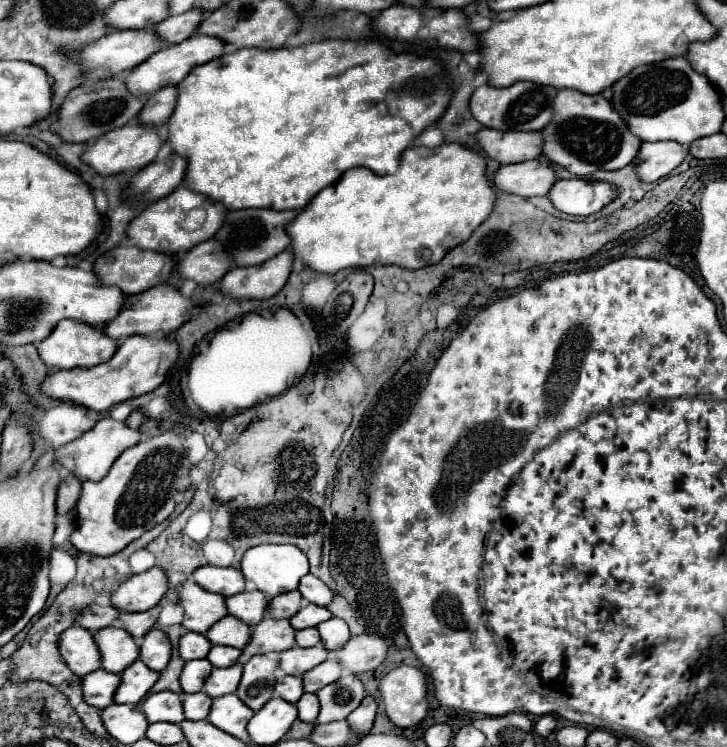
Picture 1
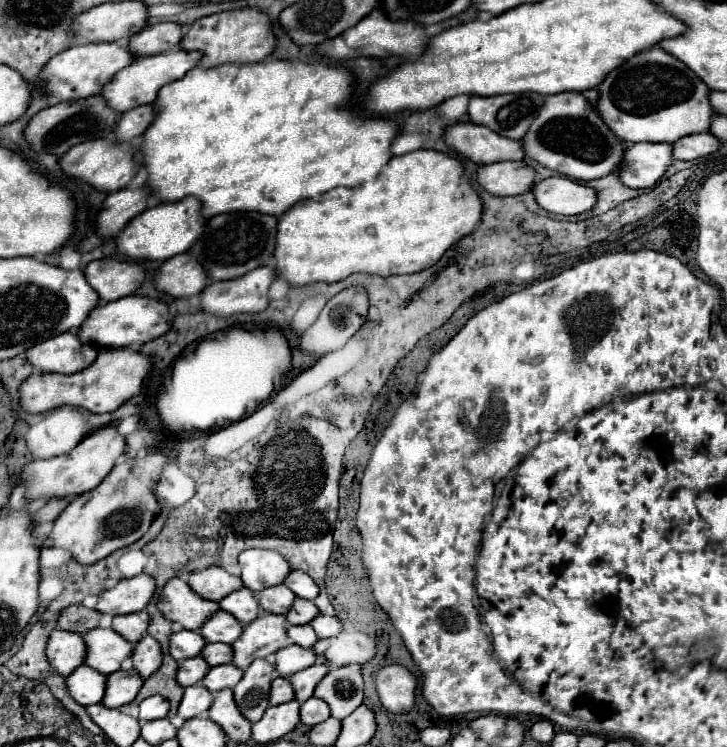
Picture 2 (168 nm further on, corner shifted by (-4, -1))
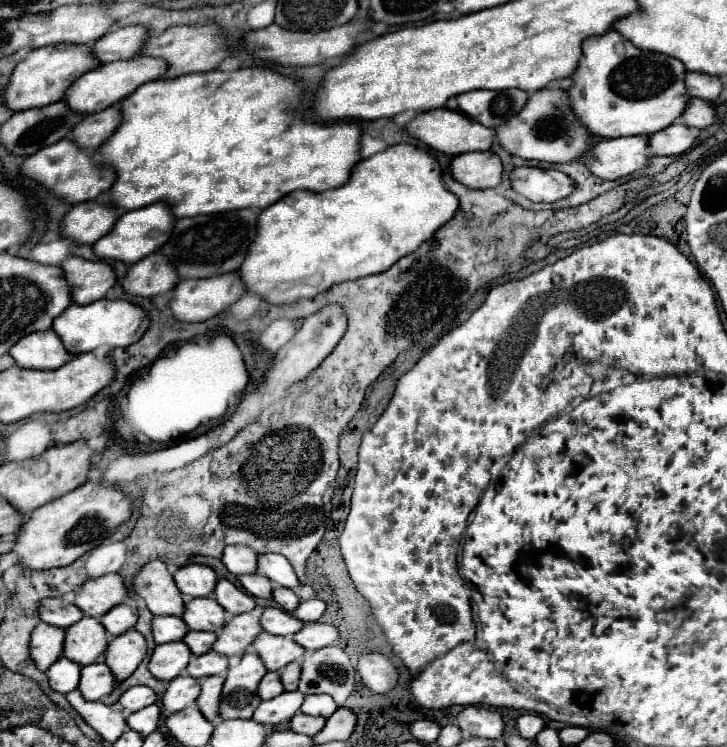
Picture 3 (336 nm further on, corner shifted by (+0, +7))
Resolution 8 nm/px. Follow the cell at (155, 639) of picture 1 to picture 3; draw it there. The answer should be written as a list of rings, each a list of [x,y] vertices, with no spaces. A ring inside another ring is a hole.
[[[130,629],[128,633],[110,641],[104,663],[112,669],[114,677],[120,677],[118,681],[124,681],[138,669],[144,657],[146,657],[146,639],[136,629]]]

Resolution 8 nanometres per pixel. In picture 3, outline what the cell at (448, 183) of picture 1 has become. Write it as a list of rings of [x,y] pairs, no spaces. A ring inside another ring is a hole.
[[[404,143],[392,145],[392,147],[372,155],[368,159],[362,159],[354,167],[352,177],[350,177],[350,181],[346,185],[336,187],[336,189],[328,189],[328,191],[322,191],[322,193],[294,191],[294,193],[282,197],[280,201],[276,201],[274,205],[270,205],[268,209],[264,209],[260,213],[260,219],[258,219],[260,221],[260,225],[258,225],[258,241],[254,241],[254,245],[250,247],[250,257],[246,257],[246,263],[242,263],[240,275],[242,275],[242,281],[244,281],[244,285],[246,285],[246,289],[250,293],[258,293],[270,303],[292,303],[292,301],[298,301],[302,297],[314,297],[316,293],[326,291],[334,283],[352,281],[352,279],[358,279],[358,277],[366,277],[366,275],[374,275],[374,273],[382,273],[382,271],[390,269],[398,259],[414,253],[422,243],[430,241],[434,237],[434,233],[442,225],[446,225],[456,213],[458,213],[458,197],[444,187],[444,183],[442,183],[442,167],[436,161],[436,157],[430,155],[428,151],[420,151],[414,145],[404,145]]]

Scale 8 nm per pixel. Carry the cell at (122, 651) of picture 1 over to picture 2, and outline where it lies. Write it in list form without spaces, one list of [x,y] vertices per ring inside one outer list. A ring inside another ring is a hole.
[[[96,627],[82,635],[82,639],[86,643],[84,663],[102,675],[118,671],[122,661],[132,653],[132,643],[126,643],[126,639],[118,637],[118,633],[112,629]]]

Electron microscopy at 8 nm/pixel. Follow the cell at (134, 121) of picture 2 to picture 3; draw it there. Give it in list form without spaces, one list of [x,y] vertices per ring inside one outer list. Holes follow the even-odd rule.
[[[112,105],[100,113],[86,115],[82,119],[82,125],[74,129],[74,141],[86,149],[86,151],[96,151],[104,141],[110,139],[114,129],[122,123],[122,111],[120,107]]]

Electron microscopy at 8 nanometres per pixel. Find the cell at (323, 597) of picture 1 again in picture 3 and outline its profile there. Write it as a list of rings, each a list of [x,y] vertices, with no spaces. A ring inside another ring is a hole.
[[[276,553],[260,555],[258,557],[258,573],[270,577],[270,581],[274,581],[276,585],[290,587],[290,589],[298,587],[298,577],[294,573],[294,567],[282,555],[276,555]]]

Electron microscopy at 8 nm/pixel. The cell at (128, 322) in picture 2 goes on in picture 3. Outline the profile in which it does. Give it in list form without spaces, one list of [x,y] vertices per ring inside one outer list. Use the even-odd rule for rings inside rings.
[[[100,299],[90,305],[72,303],[60,317],[54,319],[54,331],[58,333],[58,337],[62,339],[62,343],[70,353],[86,353],[104,345],[126,347],[138,341],[148,327],[150,327],[148,313],[140,305],[130,303],[126,299],[116,299],[116,301]]]

